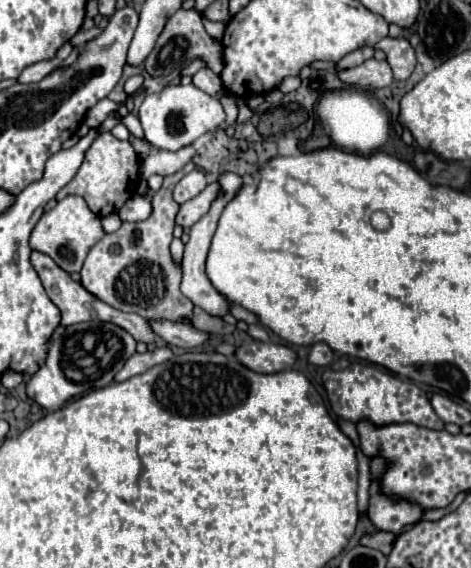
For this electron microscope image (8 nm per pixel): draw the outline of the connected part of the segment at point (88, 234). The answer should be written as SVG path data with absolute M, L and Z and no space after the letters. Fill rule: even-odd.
M69 195L39 219L39 223L35 225L35 229L31 233L29 245L31 245L31 249L37 249L37 251L49 255L63 271L75 273L75 271L81 271L89 249L103 235L105 235L105 231L101 227L101 219L87 207L85 199L77 197L77 195ZM67 251L69 251L69 259L67 259Z

